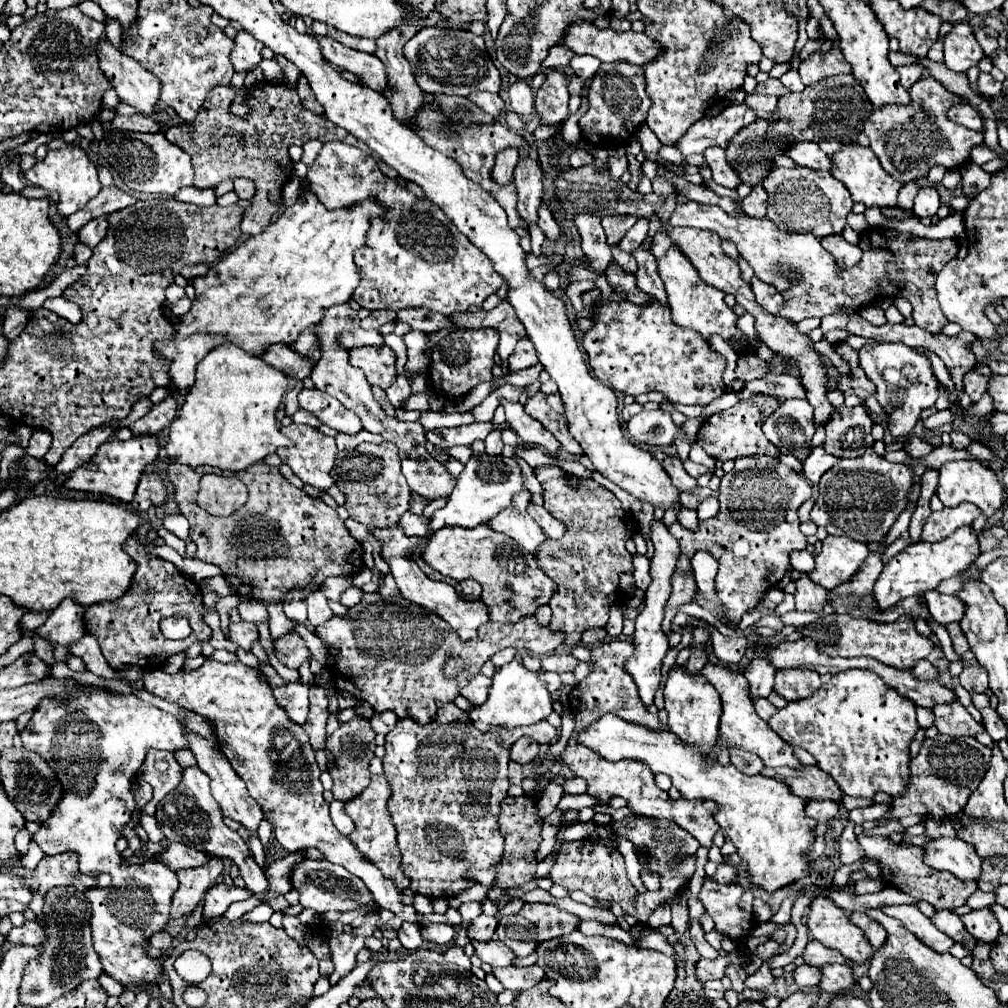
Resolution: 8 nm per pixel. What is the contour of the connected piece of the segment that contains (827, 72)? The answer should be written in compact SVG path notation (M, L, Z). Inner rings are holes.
M831 49L825 55L813 53L805 59L805 85L839 73L851 73L851 65L843 59L841 49Z

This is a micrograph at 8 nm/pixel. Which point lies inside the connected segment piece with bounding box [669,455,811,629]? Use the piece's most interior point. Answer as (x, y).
(761, 492)

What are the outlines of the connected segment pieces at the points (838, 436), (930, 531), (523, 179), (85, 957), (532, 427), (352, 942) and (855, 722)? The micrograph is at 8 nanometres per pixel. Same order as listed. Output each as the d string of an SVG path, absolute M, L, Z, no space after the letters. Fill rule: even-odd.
M865 405L859 407L839 407L827 421L825 451L835 457L859 457L865 453L867 445L873 445L871 437L871 417Z
M961 503L957 507L945 507L943 511L931 513L927 517L921 539L931 541L931 543L941 541L941 539L949 537L961 525L971 525L979 515L981 515L981 511L969 503Z
M529 157L519 159L513 183L517 187L517 213L531 229L537 225L537 213L541 207L541 165Z
M55 887L45 895L45 907L43 907L45 919L47 919L47 937L49 941L43 943L43 953L29 961L23 981L19 987L19 1003L31 1005L31 1007L45 1007L63 993L75 989L81 981L99 977L103 973L99 957L91 943L91 903L85 897L83 891L69 887Z
M503 399L501 405L505 407L507 425L521 437L521 441L525 445L529 445L529 447L541 447L549 455L561 451L561 443L557 441L557 437L553 437L553 433L549 433L539 421L535 421L533 417L529 417L523 411L521 403L509 403L509 401Z
M371 917L367 923L353 929L353 933L341 933L341 935L329 939L331 961L335 963L335 971L329 975L331 985L337 985L339 979L343 979L347 973L351 973L355 969L355 965L357 965L355 955L365 945L363 943L365 937L373 935L373 931L377 929L377 921L379 921L379 917Z
M847 669L833 677L833 681L825 683L817 693L807 699L787 703L783 709L775 711L769 719L769 727L787 743L797 745L809 751L817 767L829 773L839 789L851 797L869 797L873 799L875 793L883 791L891 797L905 793L909 781L909 745L919 731L917 717L915 717L915 703L893 687L885 685L879 675L865 669Z

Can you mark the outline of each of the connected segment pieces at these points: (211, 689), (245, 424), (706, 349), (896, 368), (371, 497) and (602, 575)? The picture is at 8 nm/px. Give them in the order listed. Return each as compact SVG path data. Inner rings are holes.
M207 659L199 669L181 669L175 675L161 669L145 671L143 683L149 693L199 713L213 723L221 751L229 759L235 773L245 781L249 795L263 809L265 819L273 825L275 839L287 853L317 847L325 859L339 863L349 873L357 875L383 909L393 911L403 921L421 925L421 935L425 941L443 947L453 941L455 931L451 925L417 921L415 909L401 903L401 891L397 891L393 881L383 877L375 865L365 861L353 843L335 829L329 817L329 803L323 799L319 767L315 761L315 751L309 745L309 737L303 725L289 721L287 713L273 697L273 687L269 681L259 677L257 669L251 669L239 661L225 665L215 659Z
M223 343L215 347L197 365L195 383L185 395L181 413L169 427L169 441L165 445L167 457L189 467L213 465L219 469L243 471L251 463L257 463L263 457L275 453L277 447L291 445L291 441L277 429L275 421L275 413L283 401L283 395L289 391L287 385L289 377L285 377L285 373L281 373L279 369L273 369L273 365L265 363L261 357L253 357L233 343Z
M611 301L609 305L597 303L591 317L595 319L595 327L593 327L591 331L587 331L587 339L583 339L583 349L587 351L589 365L593 367L595 377L597 377L599 381L603 381L603 383L609 383L609 387L613 387L615 391L621 391L621 393L633 395L633 397L637 397L637 395L641 395L641 393L647 393L647 391L661 391L667 399L671 399L673 403L681 403L681 405L707 405L707 403L711 403L713 399L721 397L721 393L723 393L723 377L721 377L721 375L723 375L723 369L725 369L725 357L723 357L723 355L717 355L717 353L709 347L709 343L707 343L699 333L677 327L677 325L673 323L673 319L671 319L669 307L663 307L663 305L659 305L657 301L651 301L649 305L633 305L633 303L629 303L629 301Z
M881 343L877 347L863 347L859 349L859 353L861 369L875 383L877 401L889 417L889 429L893 439L907 437L913 425L919 421L919 413L925 407L935 405L939 397L939 381L933 373L929 359L901 343Z
M389 441L381 445L367 443L357 449L357 453L339 453L335 459L335 467L331 471L335 485L347 497L345 509L349 517L371 525L371 527L387 527L397 525L401 515L409 509L409 485L401 473L401 459L397 447Z
M557 465L537 467L535 475L545 491L543 507L567 525L563 539L549 539L539 547L537 561L557 585L557 593L553 593L549 601L553 609L551 629L565 631L565 643L575 647L585 629L607 625L607 605L619 591L619 575L633 571L625 541L629 537L627 533L635 533L635 523L633 515L621 507L619 499L591 479L583 479L581 487L573 489L565 483L565 473L561 473Z

